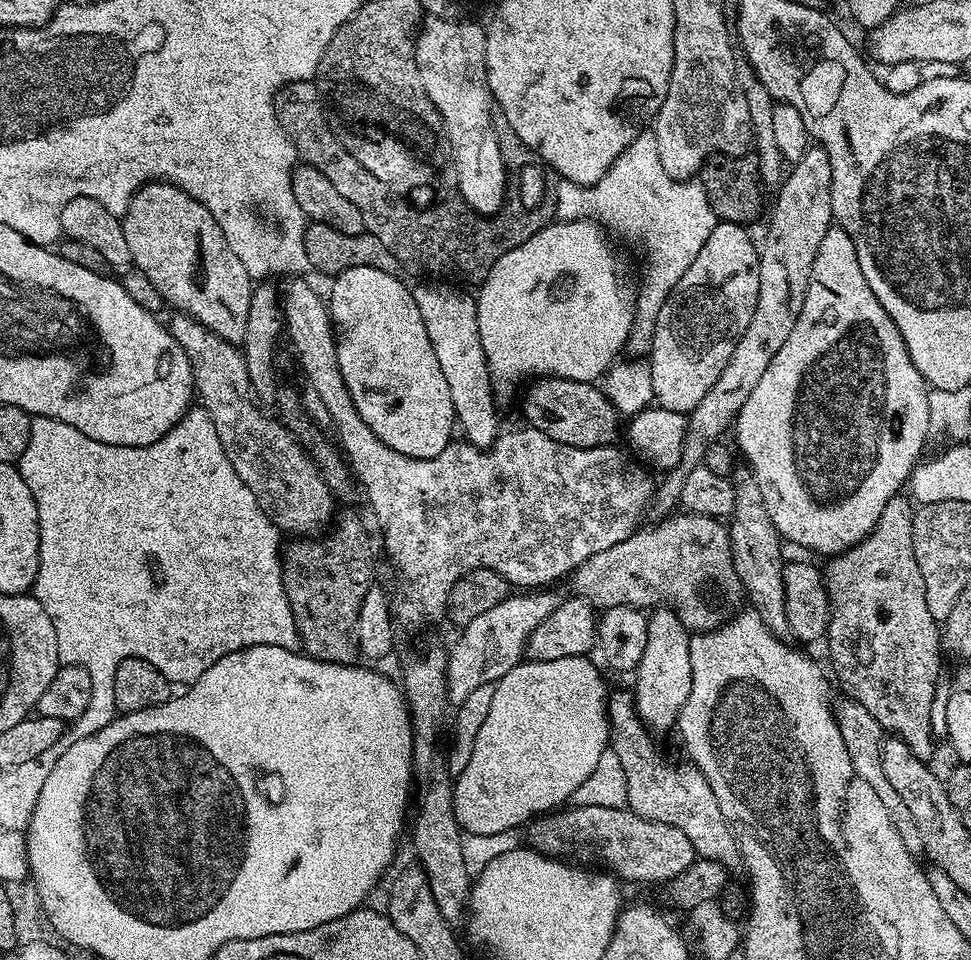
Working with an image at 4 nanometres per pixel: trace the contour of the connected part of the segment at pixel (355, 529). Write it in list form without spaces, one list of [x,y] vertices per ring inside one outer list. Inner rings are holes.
[[[341,512],[327,529],[329,532],[326,536],[289,539],[292,541],[289,544],[287,541],[282,548],[280,569],[304,655],[331,664],[356,664],[360,656],[358,610],[362,610],[362,598],[366,598],[366,590],[374,586],[375,580],[372,579],[376,576],[376,564],[372,561],[372,540],[368,537],[367,526],[352,512],[340,514]]]

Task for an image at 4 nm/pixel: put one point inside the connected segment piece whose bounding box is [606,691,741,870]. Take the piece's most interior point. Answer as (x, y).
(678, 794)

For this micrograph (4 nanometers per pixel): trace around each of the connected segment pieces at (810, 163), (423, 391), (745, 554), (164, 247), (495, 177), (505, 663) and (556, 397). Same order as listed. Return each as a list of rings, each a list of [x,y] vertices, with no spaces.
[[[810,146],[802,154],[798,163],[787,169],[786,175],[775,193],[776,201],[772,204],[772,217],[768,220],[768,229],[764,232],[764,241],[758,244],[758,302],[754,314],[750,314],[750,326],[736,340],[734,354],[726,362],[726,370],[718,374],[718,382],[706,390],[706,398],[686,420],[684,449],[680,454],[679,465],[667,473],[664,481],[654,488],[651,511],[663,518],[673,511],[672,507],[680,504],[682,482],[692,468],[703,461],[706,448],[719,441],[723,432],[733,425],[736,415],[742,410],[746,398],[754,391],[762,379],[766,366],[774,359],[774,354],[782,350],[798,314],[802,310],[804,295],[808,289],[808,279],[818,254],[818,245],[826,238],[826,230],[833,227],[832,203],[830,202],[830,158],[826,150],[819,146]]]
[[[354,266],[350,270],[345,272],[336,273],[334,279],[331,281],[332,284],[332,293],[327,293],[326,296],[326,307],[328,310],[329,316],[332,318],[332,326],[334,329],[334,337],[336,340],[336,357],[338,358],[338,366],[340,367],[340,373],[342,374],[342,382],[346,386],[346,390],[350,394],[350,398],[354,402],[354,406],[358,410],[358,414],[362,418],[362,422],[366,422],[366,426],[370,426],[370,430],[375,434],[380,441],[383,442],[386,446],[390,446],[398,454],[404,454],[410,458],[434,458],[438,454],[442,454],[442,450],[446,450],[446,446],[450,443],[453,443],[454,436],[452,436],[452,428],[454,432],[454,425],[456,424],[456,411],[454,410],[454,402],[450,402],[450,386],[446,386],[446,377],[442,375],[442,370],[438,367],[438,358],[434,354],[434,346],[430,346],[430,338],[426,335],[426,326],[422,322],[422,314],[418,314],[418,306],[414,302],[412,297],[412,288],[409,285],[403,284],[403,279],[400,276],[391,276],[386,274],[382,270],[374,270],[370,266]]]
[[[747,466],[737,467],[730,479],[734,490],[734,510],[727,530],[732,543],[732,565],[740,579],[743,595],[752,603],[749,604],[751,611],[756,612],[758,618],[762,618],[762,622],[770,629],[772,635],[787,637],[788,619],[784,602],[786,559],[784,560],[784,552],[780,549],[781,534],[774,522],[770,522],[766,502],[762,502],[762,490],[758,490],[758,482],[752,469]]]
[[[154,180],[142,185],[132,195],[122,223],[126,243],[130,246],[131,267],[142,270],[142,274],[154,282],[165,305],[173,304],[176,312],[184,312],[190,318],[202,322],[202,326],[206,326],[206,330],[214,330],[218,338],[226,338],[226,342],[237,346],[243,345],[254,281],[246,274],[246,266],[242,266],[238,254],[230,250],[230,242],[226,242],[226,234],[222,234],[222,226],[214,222],[214,214],[210,214],[202,202],[190,198],[190,194],[186,194],[186,190],[177,184]]]
[[[428,16],[415,33],[416,65],[422,86],[444,123],[450,160],[460,183],[459,199],[480,216],[492,216],[504,204],[508,175],[492,125],[494,101],[486,70],[488,34],[483,23],[471,24],[464,19],[443,20],[440,16]]]
[[[528,590],[523,594],[509,594],[498,606],[486,610],[486,614],[463,625],[456,645],[451,645],[448,654],[448,698],[459,706],[467,695],[478,686],[495,684],[515,664],[525,659],[528,639],[536,626],[556,608],[558,596],[552,590]]]
[[[542,376],[531,381],[532,384],[524,392],[524,416],[527,427],[537,428],[542,434],[546,434],[546,438],[554,438],[554,442],[562,442],[566,446],[578,446],[579,448],[603,448],[612,446],[617,443],[616,439],[622,436],[622,417],[617,412],[616,407],[609,402],[608,396],[595,383],[587,380],[567,380],[566,378],[558,378],[557,376]]]

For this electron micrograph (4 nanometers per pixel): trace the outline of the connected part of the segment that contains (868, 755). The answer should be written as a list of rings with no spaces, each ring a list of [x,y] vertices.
[[[847,698],[835,701],[832,704],[832,712],[836,715],[838,731],[842,734],[843,744],[846,745],[846,754],[850,754],[850,762],[854,762],[858,778],[862,778],[862,782],[870,782],[870,787],[874,794],[878,794],[882,806],[886,806],[886,814],[890,814],[890,822],[894,822],[894,830],[898,830],[898,835],[902,837],[902,846],[906,846],[906,850],[910,850],[912,856],[923,857],[924,847],[922,838],[918,835],[918,826],[914,826],[914,818],[906,807],[906,802],[902,802],[898,790],[894,790],[894,786],[882,770],[882,746],[886,733],[880,727],[878,718],[874,718],[874,714],[870,714],[870,710],[866,710],[866,706],[862,706],[857,700]]]

